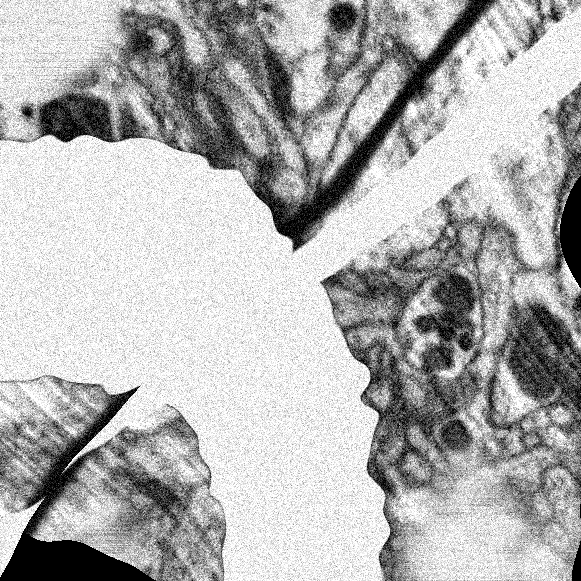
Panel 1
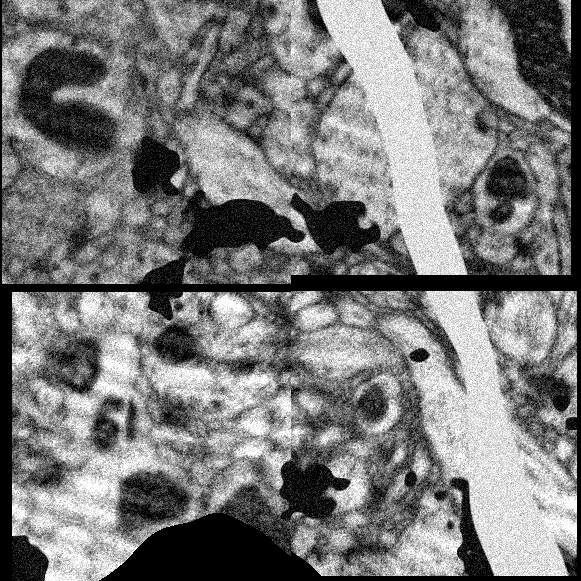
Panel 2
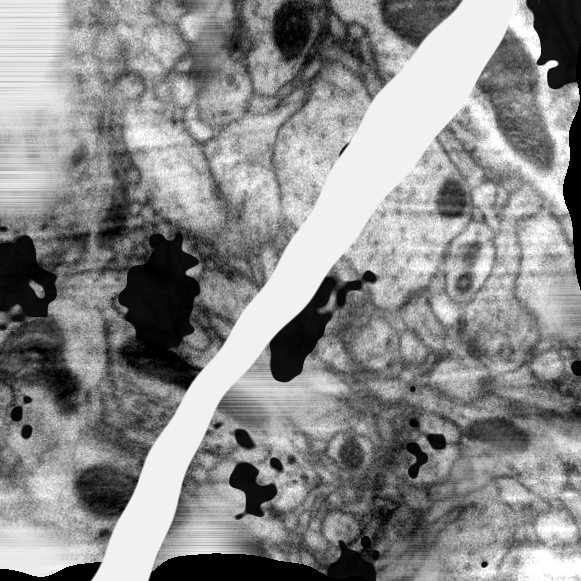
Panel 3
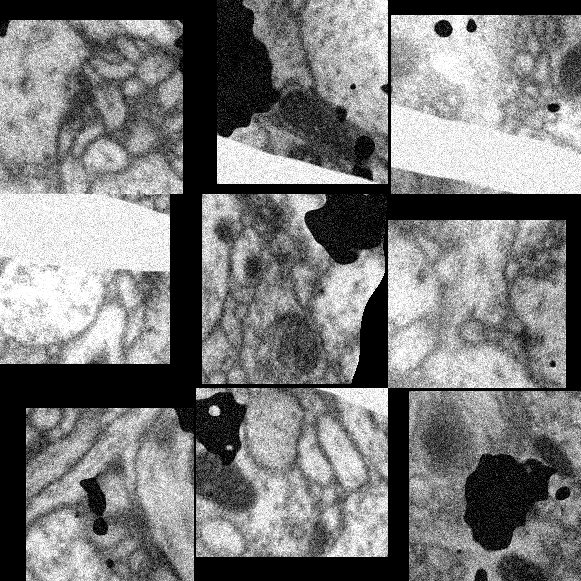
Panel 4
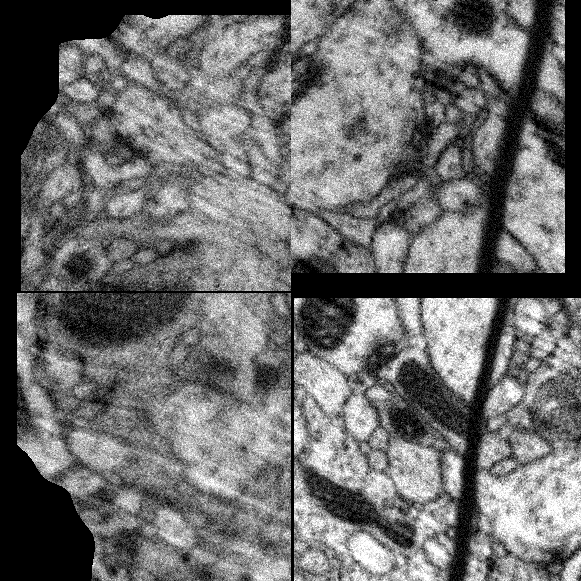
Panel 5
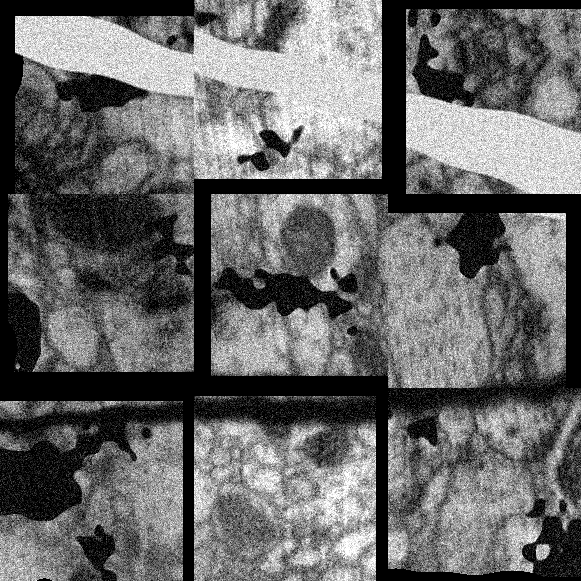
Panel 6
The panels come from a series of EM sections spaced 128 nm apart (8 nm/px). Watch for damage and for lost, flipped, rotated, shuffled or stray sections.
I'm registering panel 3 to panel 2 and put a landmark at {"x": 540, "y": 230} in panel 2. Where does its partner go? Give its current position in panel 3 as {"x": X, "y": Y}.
{"x": 488, "y": 324}

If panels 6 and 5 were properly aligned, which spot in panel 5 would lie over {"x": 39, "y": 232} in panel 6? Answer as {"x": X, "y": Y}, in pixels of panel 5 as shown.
{"x": 49, "y": 335}

